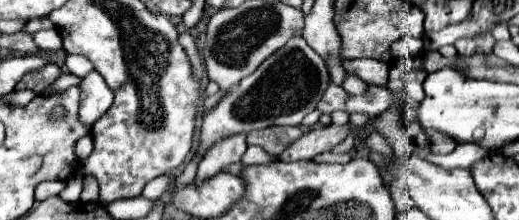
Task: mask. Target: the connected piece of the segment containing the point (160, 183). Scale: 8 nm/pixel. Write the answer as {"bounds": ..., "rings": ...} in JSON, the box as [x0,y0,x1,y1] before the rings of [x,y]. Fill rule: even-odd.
{"bounds":[142,175,171,199],"rings":[[[162,175],[153,179],[145,186],[142,191],[142,196],[147,199],[159,199],[164,192],[169,190],[170,181],[171,179],[168,175]],[[150,191],[152,191],[152,193],[150,193]]]}

